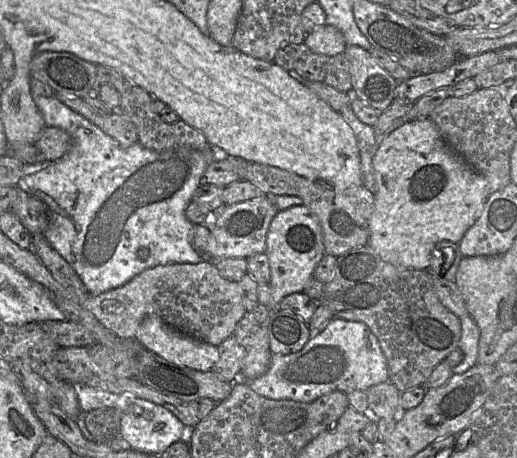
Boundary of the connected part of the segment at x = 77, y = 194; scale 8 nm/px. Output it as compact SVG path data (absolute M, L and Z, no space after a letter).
M32 93L32 97L43 115L46 127L58 127L65 130L72 137L73 143L70 150L59 160L52 163L41 163L38 164L38 166L28 166L31 172L20 178L18 185L22 186L25 184L26 190L29 193L33 194L47 205L49 209L49 223L43 235L59 255L74 269L91 295L99 295L108 290L120 287L142 271L158 265L172 263L197 264L202 262L202 259L191 245L195 224L191 223L186 218L185 210L192 202L194 192L202 184L202 177L206 168L217 157L217 149L212 148L211 150L199 151L187 147L180 147L174 150L156 152L145 148L139 142L129 147L122 147L115 139L105 134L99 127L79 113L73 111L55 96L45 97L37 93Z

